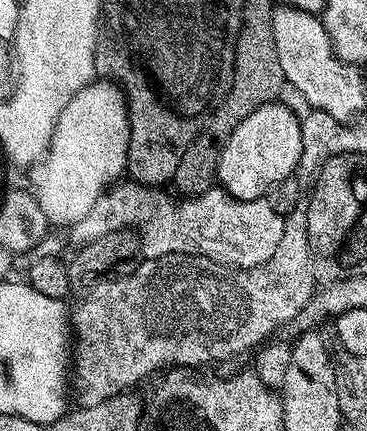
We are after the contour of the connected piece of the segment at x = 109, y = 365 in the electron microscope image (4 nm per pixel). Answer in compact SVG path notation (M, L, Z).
M302 196L300 199L300 203L296 208L292 210L292 212L286 216L286 226L284 227L284 236L280 238L280 247L276 247L276 255L272 255L272 259L268 259L264 262L263 265L257 265L254 269L239 269L237 273L235 270L231 269L228 265L221 265L220 263L216 263L215 261L210 261L206 257L187 257L185 253L173 253L172 255L168 255L167 257L151 257L149 259L139 260L138 266L136 267L136 271L132 271L128 275L124 275L120 279L116 279L112 283L104 283L104 287L96 287L96 291L92 291L91 293L85 294L81 298L82 301L78 305L78 310L75 308L72 313L72 393L78 396L77 404L79 406L84 405L95 405L96 403L104 403L104 399L108 399L109 397L115 397L118 393L124 393L130 390L133 390L135 387L134 384L137 381L142 381L145 379L149 373L163 370L165 367L202 367L198 365L204 365L208 361L220 361L224 357L232 357L236 353L242 353L245 349L253 350L255 347L261 346L263 342L265 342L268 338L271 338L275 333L273 333L274 329L278 329L282 324L293 322L294 318L297 317L300 310L306 308L306 304L309 303L311 299L314 298L314 294L316 292L316 284L314 285L314 277L316 278L316 266L314 264L314 252L310 249L310 236L308 235L308 215L306 214L306 208L308 207L308 203L310 202L309 196Z

